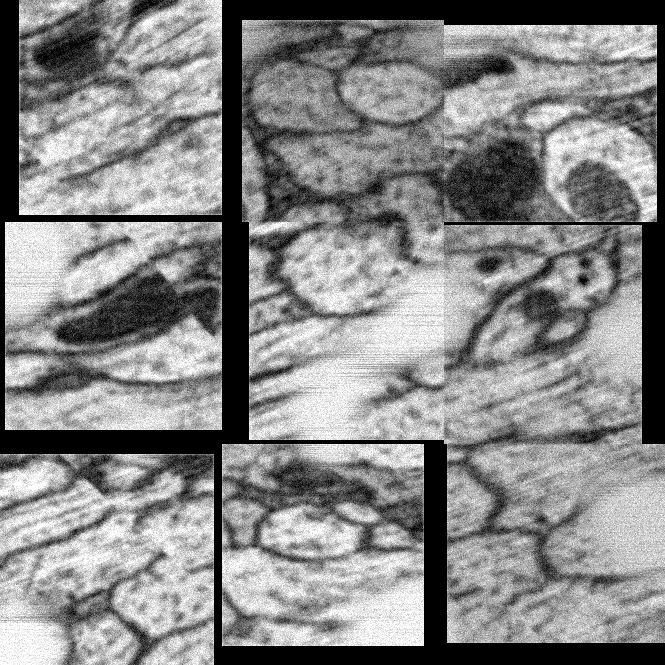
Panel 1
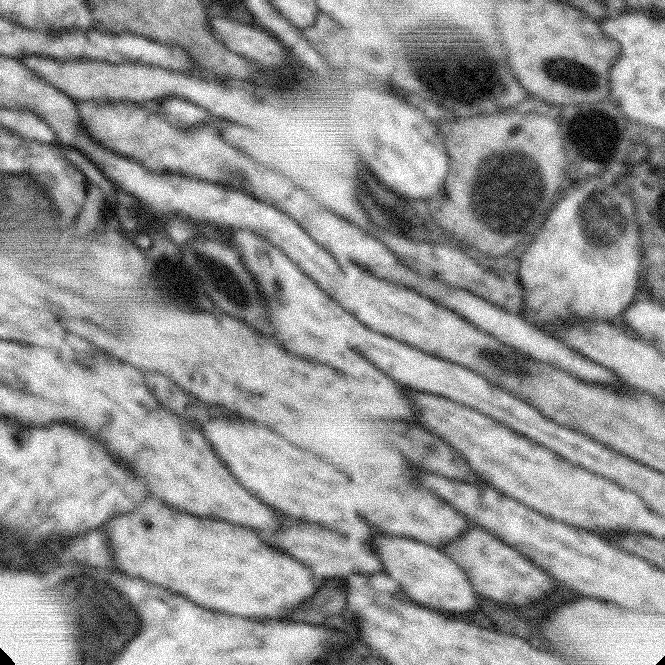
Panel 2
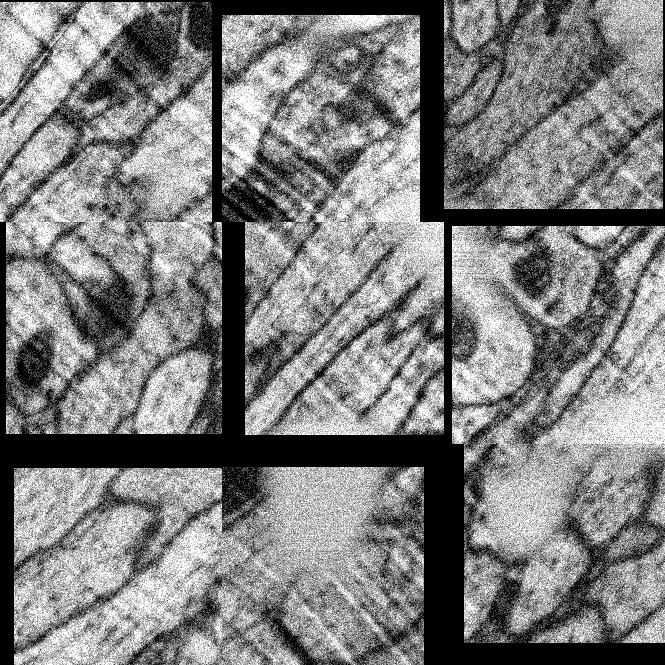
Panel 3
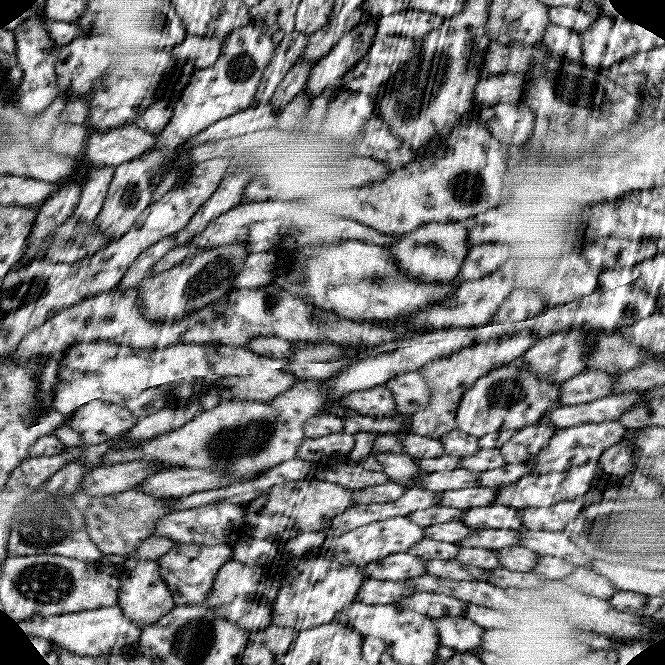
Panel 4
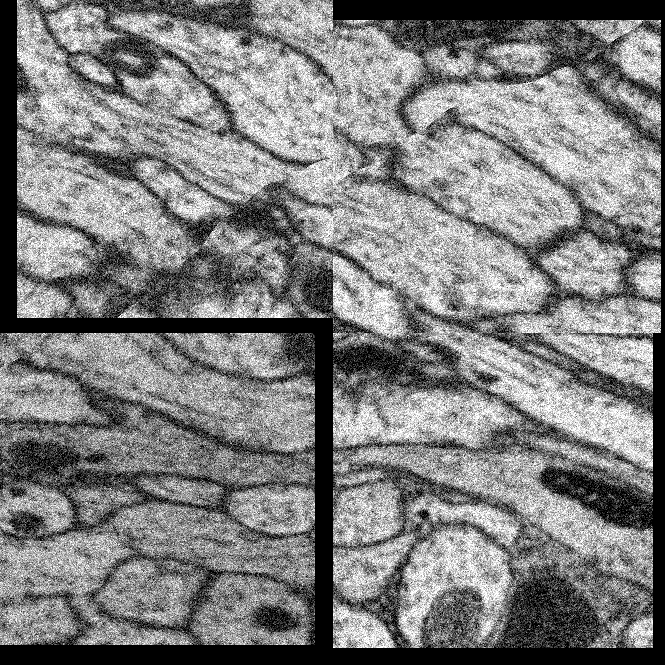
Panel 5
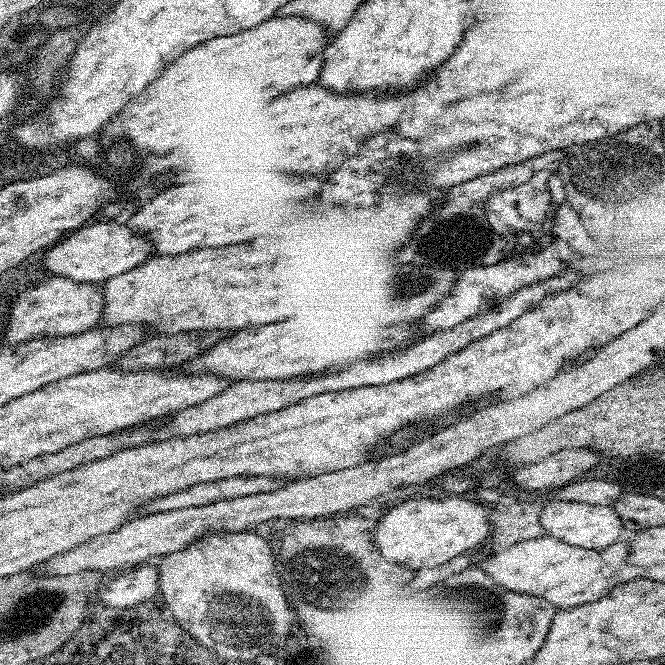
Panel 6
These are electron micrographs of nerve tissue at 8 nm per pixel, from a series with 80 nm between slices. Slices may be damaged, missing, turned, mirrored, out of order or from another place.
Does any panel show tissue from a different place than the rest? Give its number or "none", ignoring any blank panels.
4

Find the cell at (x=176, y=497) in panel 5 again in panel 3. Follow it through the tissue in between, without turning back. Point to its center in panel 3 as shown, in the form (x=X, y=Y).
(x=475, y=100)

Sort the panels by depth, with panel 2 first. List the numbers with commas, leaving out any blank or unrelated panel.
2, 6, 3, 1, 5

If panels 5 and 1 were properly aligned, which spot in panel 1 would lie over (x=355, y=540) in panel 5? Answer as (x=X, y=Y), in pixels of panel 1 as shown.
(x=312, y=123)

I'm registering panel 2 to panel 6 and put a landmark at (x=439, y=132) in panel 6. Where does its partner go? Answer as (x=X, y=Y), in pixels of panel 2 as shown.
(x=115, y=369)

